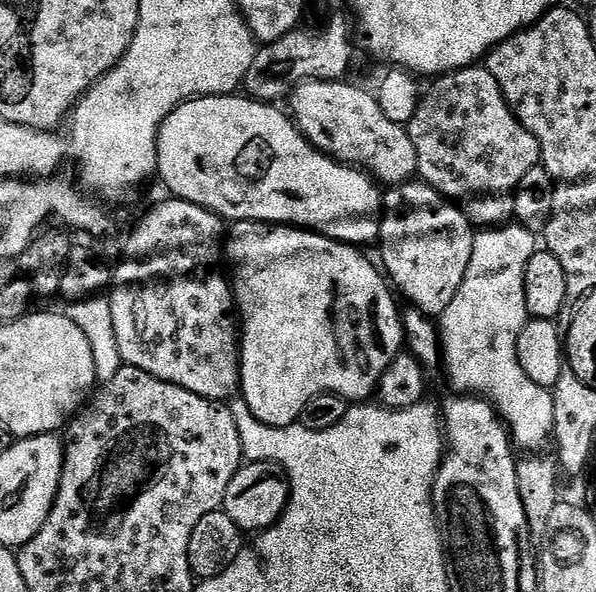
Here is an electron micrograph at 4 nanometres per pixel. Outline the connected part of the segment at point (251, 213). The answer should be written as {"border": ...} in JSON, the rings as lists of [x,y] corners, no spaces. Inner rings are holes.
{"border":[[[226,95],[224,97],[195,97],[185,101],[161,124],[157,136],[157,173],[161,181],[170,189],[172,196],[178,201],[195,203],[207,211],[219,214],[226,222],[235,221],[264,221],[274,227],[278,225],[292,225],[298,229],[311,229],[314,233],[322,233],[332,241],[343,241],[346,245],[365,247],[368,241],[376,242],[381,232],[381,218],[383,216],[383,193],[378,182],[374,181],[364,169],[352,165],[344,165],[316,149],[297,128],[288,116],[280,113],[278,106],[273,103],[255,101],[248,95]]]}

